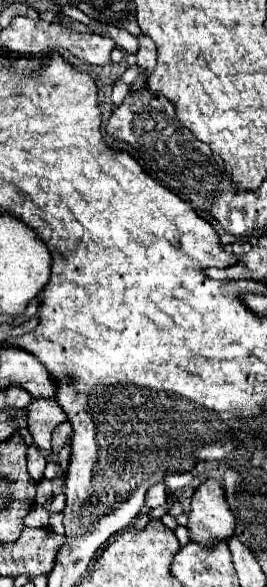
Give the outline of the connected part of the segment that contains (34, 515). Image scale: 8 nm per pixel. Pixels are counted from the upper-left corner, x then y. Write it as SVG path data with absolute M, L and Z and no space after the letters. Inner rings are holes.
M33 506L23 520L24 525L30 528L47 527L50 518L50 512L44 510L42 506Z

